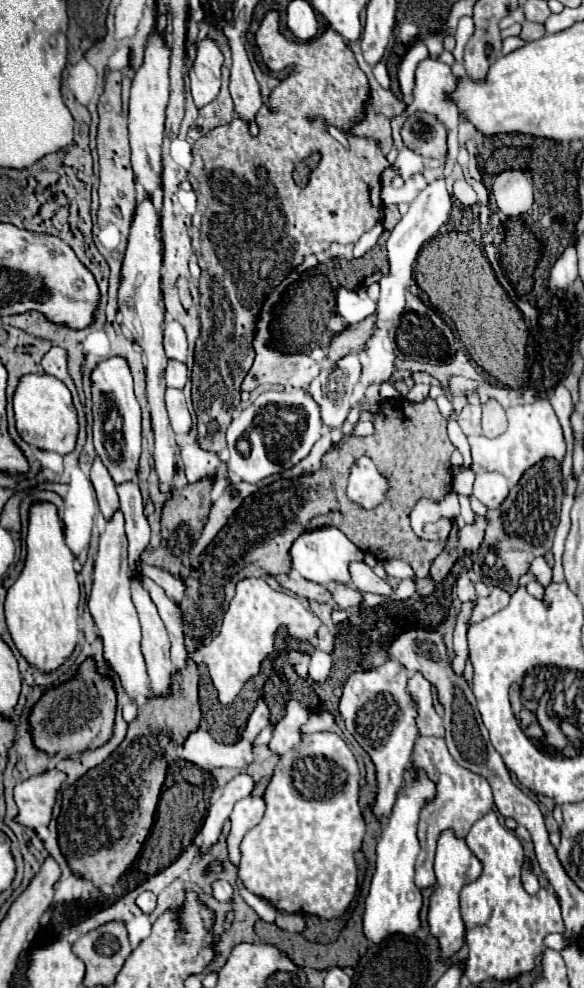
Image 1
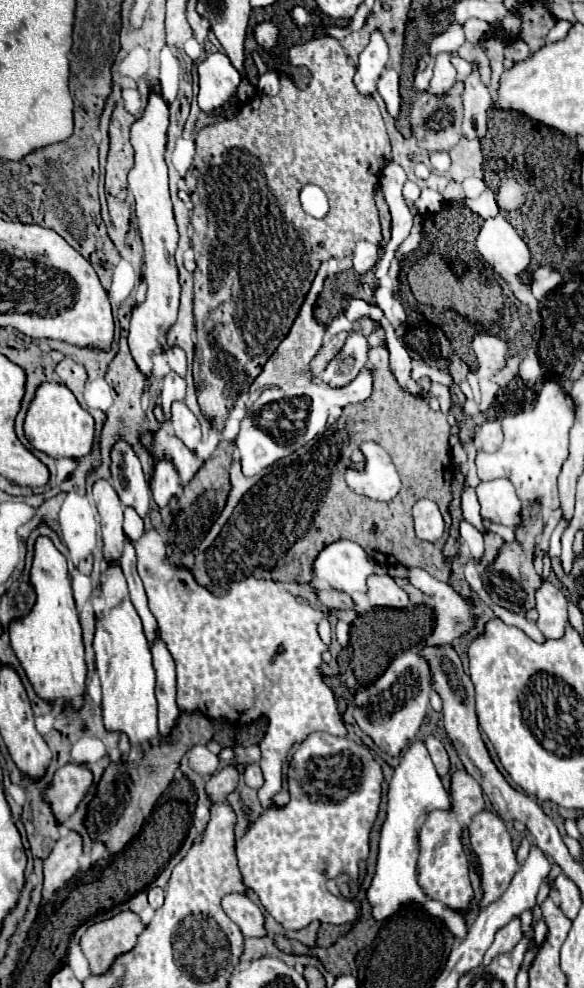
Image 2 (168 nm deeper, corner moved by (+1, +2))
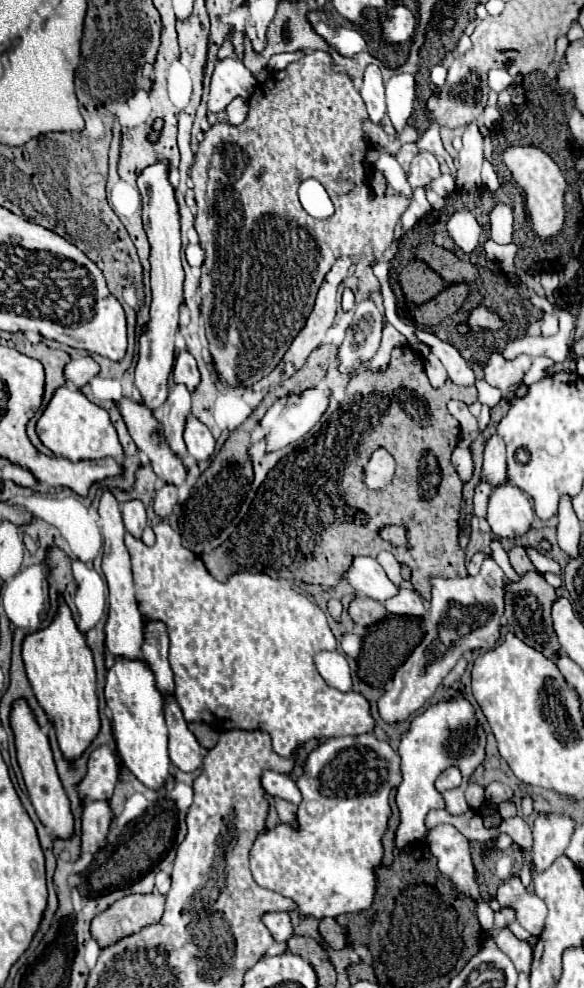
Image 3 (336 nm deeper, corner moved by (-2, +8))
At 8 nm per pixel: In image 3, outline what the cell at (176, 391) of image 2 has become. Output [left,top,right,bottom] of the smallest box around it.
[161,385,191,457]

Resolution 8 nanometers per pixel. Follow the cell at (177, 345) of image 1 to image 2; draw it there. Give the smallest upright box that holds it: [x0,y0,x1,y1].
[166,347,186,377]

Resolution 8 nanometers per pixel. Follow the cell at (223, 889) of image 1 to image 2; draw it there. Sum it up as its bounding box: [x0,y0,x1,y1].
[222,895,266,937]

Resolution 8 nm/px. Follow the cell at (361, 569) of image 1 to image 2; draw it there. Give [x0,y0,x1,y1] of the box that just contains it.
[368,575,410,609]

